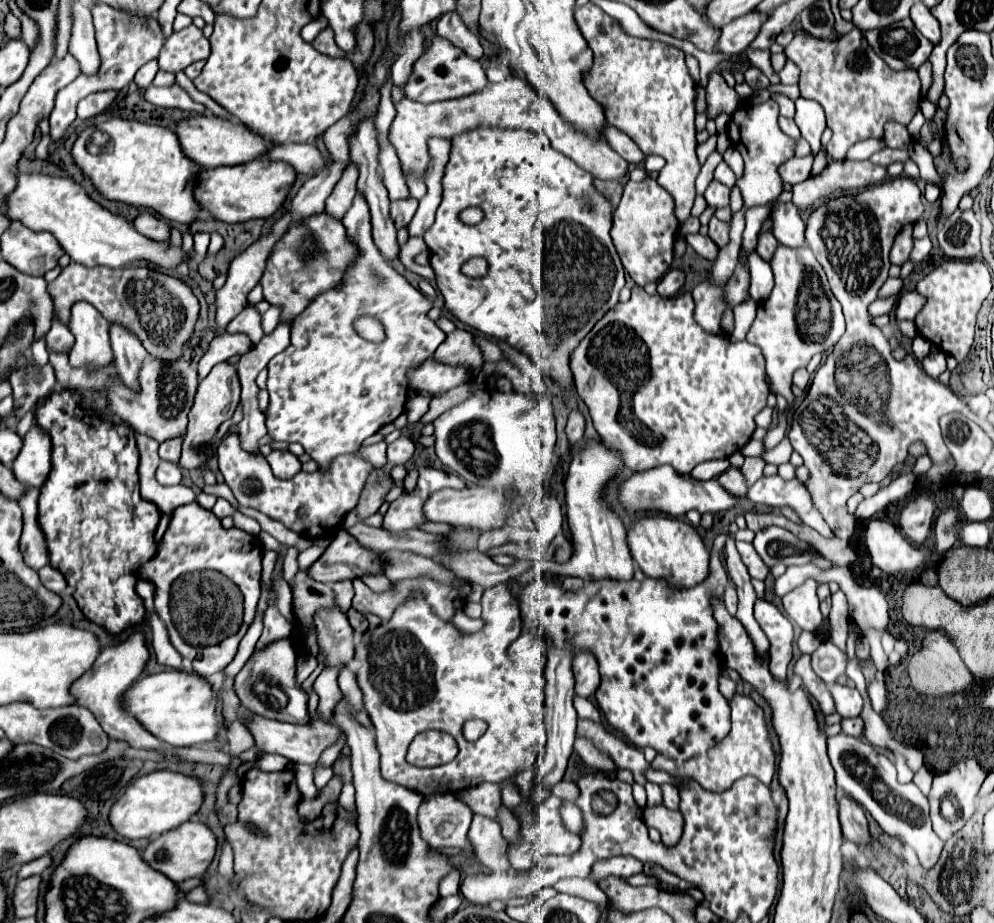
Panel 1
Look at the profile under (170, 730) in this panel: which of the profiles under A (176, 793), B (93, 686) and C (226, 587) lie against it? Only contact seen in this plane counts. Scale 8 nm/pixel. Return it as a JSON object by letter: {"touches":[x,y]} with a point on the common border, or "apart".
{"A":"apart","B":{"touches":[135,715]},"C":{"touches":[202,676]}}

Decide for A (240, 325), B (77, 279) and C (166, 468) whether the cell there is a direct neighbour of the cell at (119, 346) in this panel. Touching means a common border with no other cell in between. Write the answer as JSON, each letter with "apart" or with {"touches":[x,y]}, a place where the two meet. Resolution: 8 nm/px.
{"A":"apart","B":{"touches":[135,334]},"C":"apart"}

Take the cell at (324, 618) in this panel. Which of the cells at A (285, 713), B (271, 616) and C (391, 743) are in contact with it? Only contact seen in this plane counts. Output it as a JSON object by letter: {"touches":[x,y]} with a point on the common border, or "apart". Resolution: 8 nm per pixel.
{"A":"apart","B":"apart","C":{"touches":[354,646]}}

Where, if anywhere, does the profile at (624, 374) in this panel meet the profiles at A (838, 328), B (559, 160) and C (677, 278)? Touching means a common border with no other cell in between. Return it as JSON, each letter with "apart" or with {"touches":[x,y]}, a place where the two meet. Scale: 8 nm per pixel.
{"A":{"touches":[761,352]},"B":{"touches":[582,338]},"C":{"touches":[668,296]}}

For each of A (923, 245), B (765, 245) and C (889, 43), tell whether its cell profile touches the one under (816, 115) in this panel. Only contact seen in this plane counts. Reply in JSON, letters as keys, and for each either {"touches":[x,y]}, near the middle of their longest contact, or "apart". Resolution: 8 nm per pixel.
{"A":"apart","B":"apart","C":"apart"}

